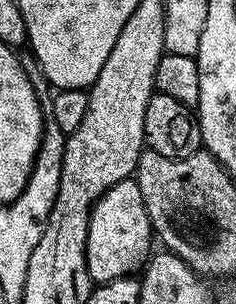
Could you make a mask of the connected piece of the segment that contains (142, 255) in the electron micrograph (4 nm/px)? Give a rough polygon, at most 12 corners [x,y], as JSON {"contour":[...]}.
{"contour":[[134,177],[89,220],[92,283],[134,275],[151,257],[151,221]]}

